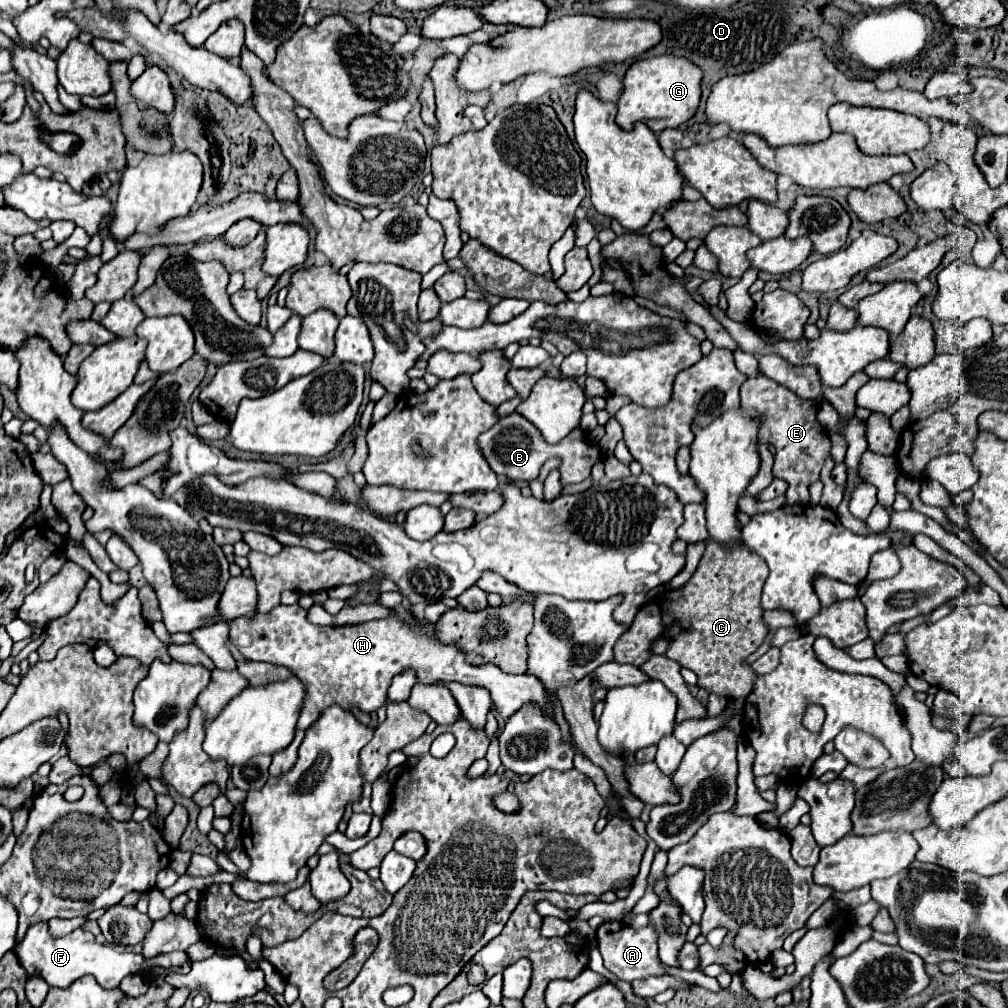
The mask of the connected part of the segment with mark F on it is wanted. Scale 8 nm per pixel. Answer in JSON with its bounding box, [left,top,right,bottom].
[15,923,151,989]

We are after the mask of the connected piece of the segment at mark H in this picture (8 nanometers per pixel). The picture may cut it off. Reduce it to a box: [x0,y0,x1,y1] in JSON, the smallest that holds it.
[227,605,575,743]

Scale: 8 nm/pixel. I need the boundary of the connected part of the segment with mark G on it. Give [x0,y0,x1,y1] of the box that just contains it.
[615,55,699,135]

